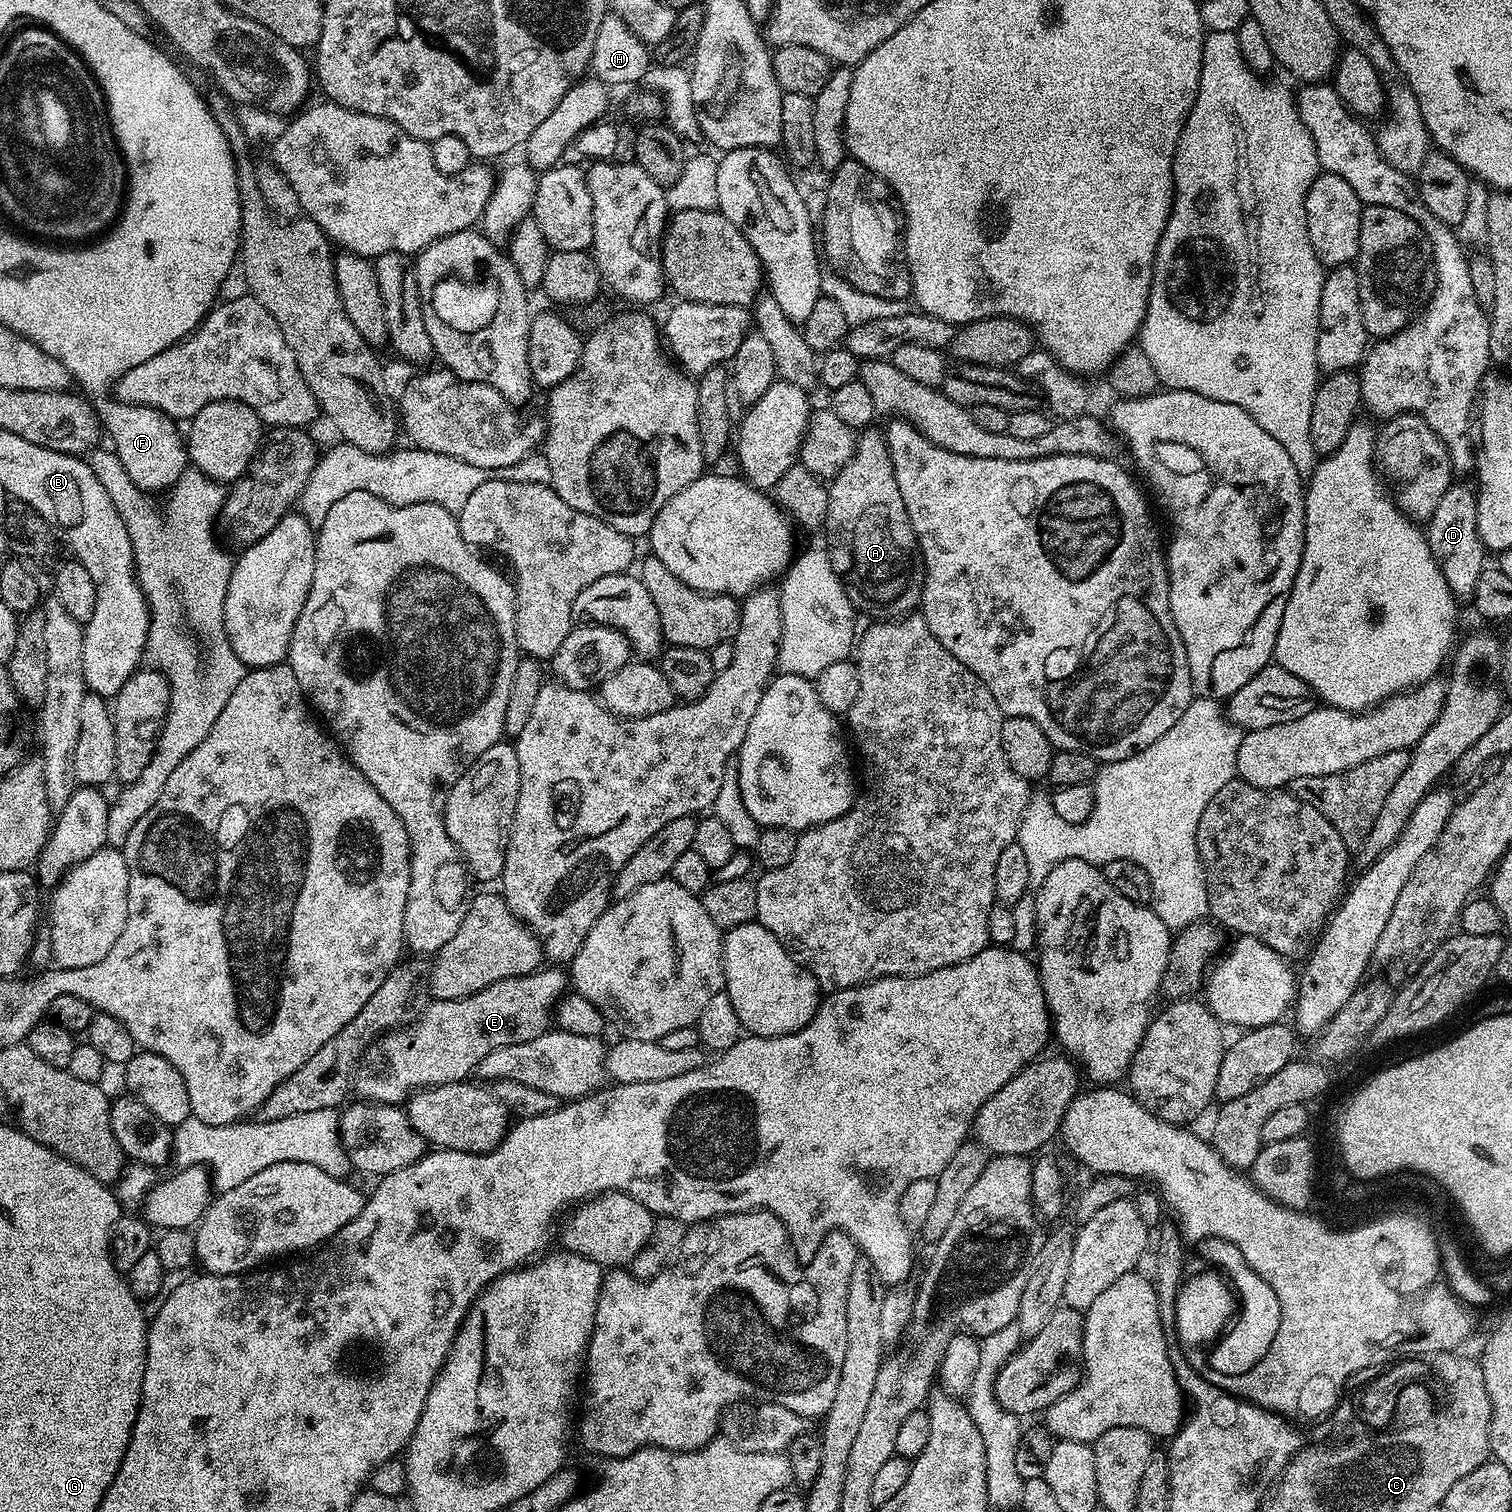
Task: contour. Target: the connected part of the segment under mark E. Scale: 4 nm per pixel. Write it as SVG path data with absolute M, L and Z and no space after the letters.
M544 966L525 976L515 976L494 982L478 994L470 994L457 1000L433 999L423 1014L411 1024L385 1032L370 1045L354 1073L354 1092L359 1099L373 1104L403 1105L408 1097L421 1088L437 1088L443 1084L459 1084L467 1081L474 1070L479 1069L482 1058L490 1050L502 1046L514 1046L518 1042L534 1042L544 1032L549 1031L554 1020L554 1009L569 991L570 980L559 972L559 967Z

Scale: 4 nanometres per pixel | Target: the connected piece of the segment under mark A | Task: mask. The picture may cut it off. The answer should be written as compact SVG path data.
M864 430L856 437L856 449L850 458L850 462L846 462L846 466L842 466L842 470L838 470L838 474L832 477L828 484L828 505L826 506L826 518L824 519L823 535L828 535L828 543L826 543L827 552L832 559L833 568L837 572L838 578L844 584L845 592L849 596L855 611L862 614L872 616L876 620L895 620L899 617L915 613L920 607L920 599L922 598L922 590L924 589L924 556L920 553L920 543L914 534L914 526L910 522L910 514L906 514L906 502L902 502L902 490L898 490L898 478L894 478L894 462L890 462L890 450L888 443L884 440L883 431Z

